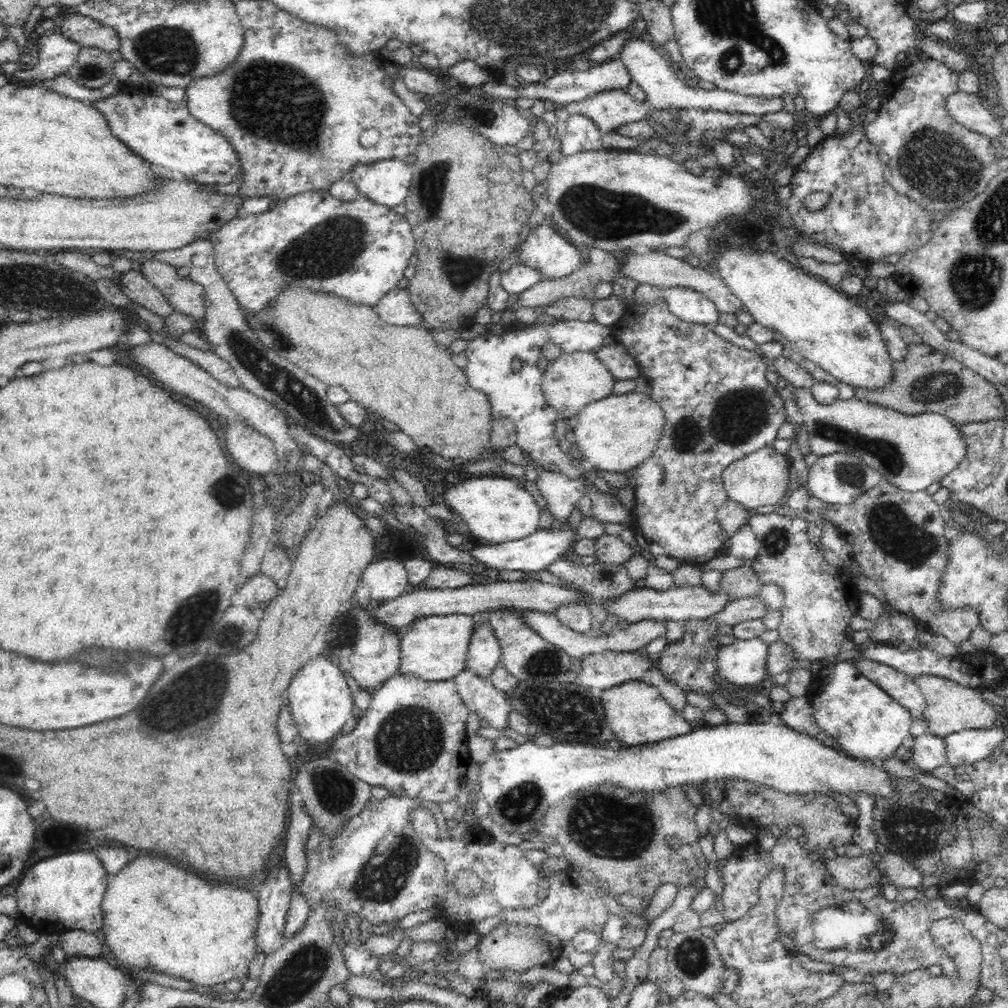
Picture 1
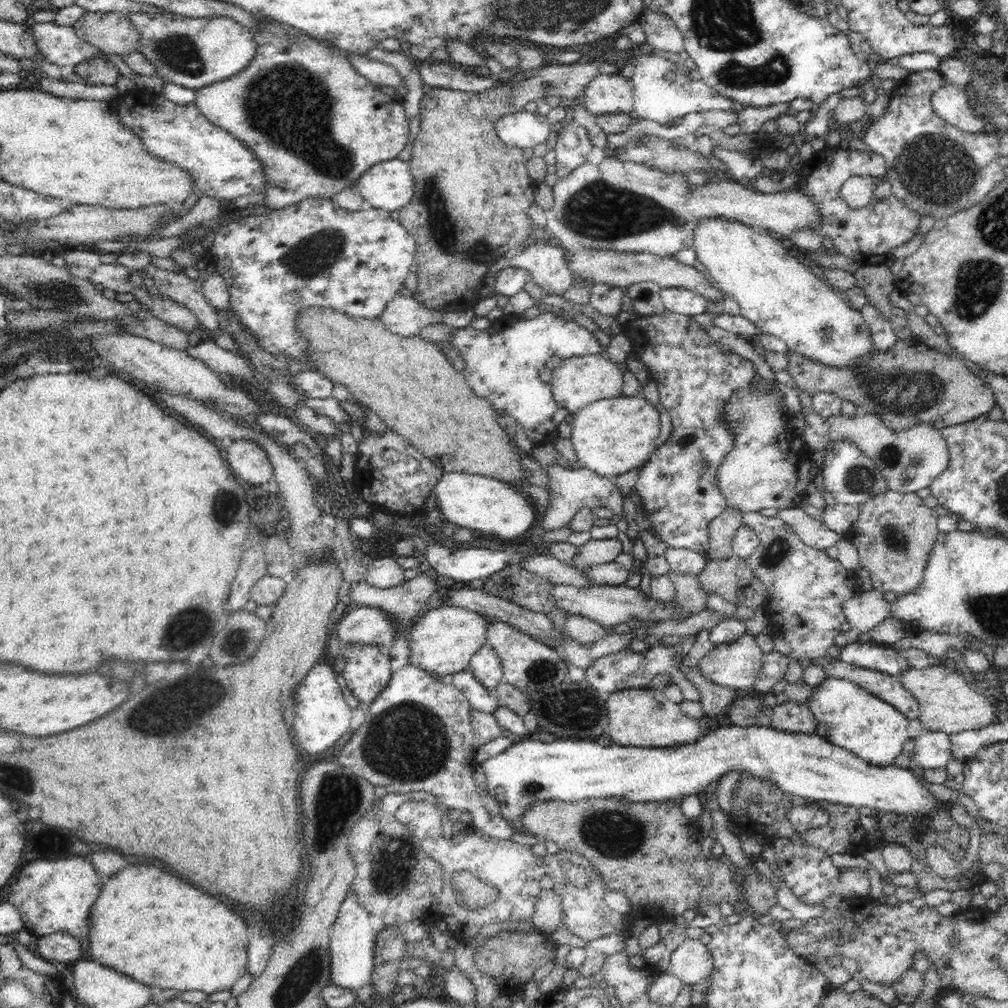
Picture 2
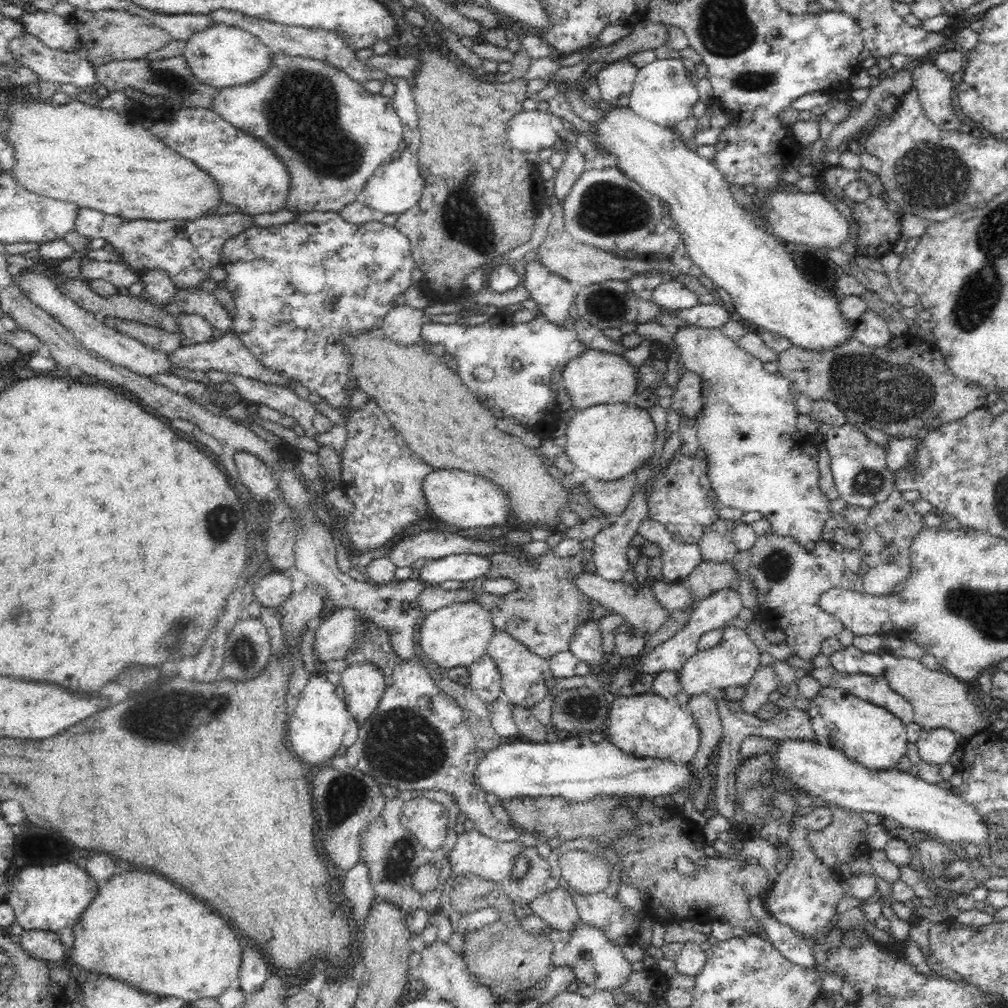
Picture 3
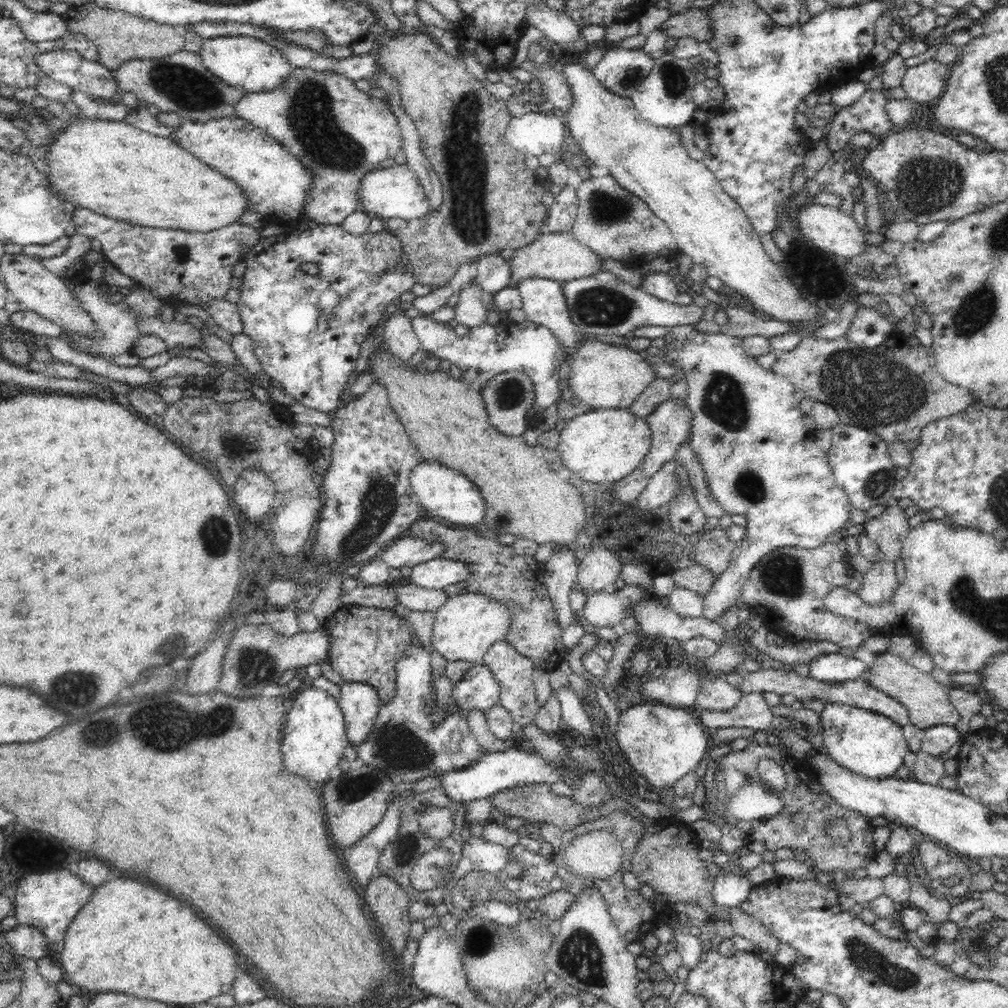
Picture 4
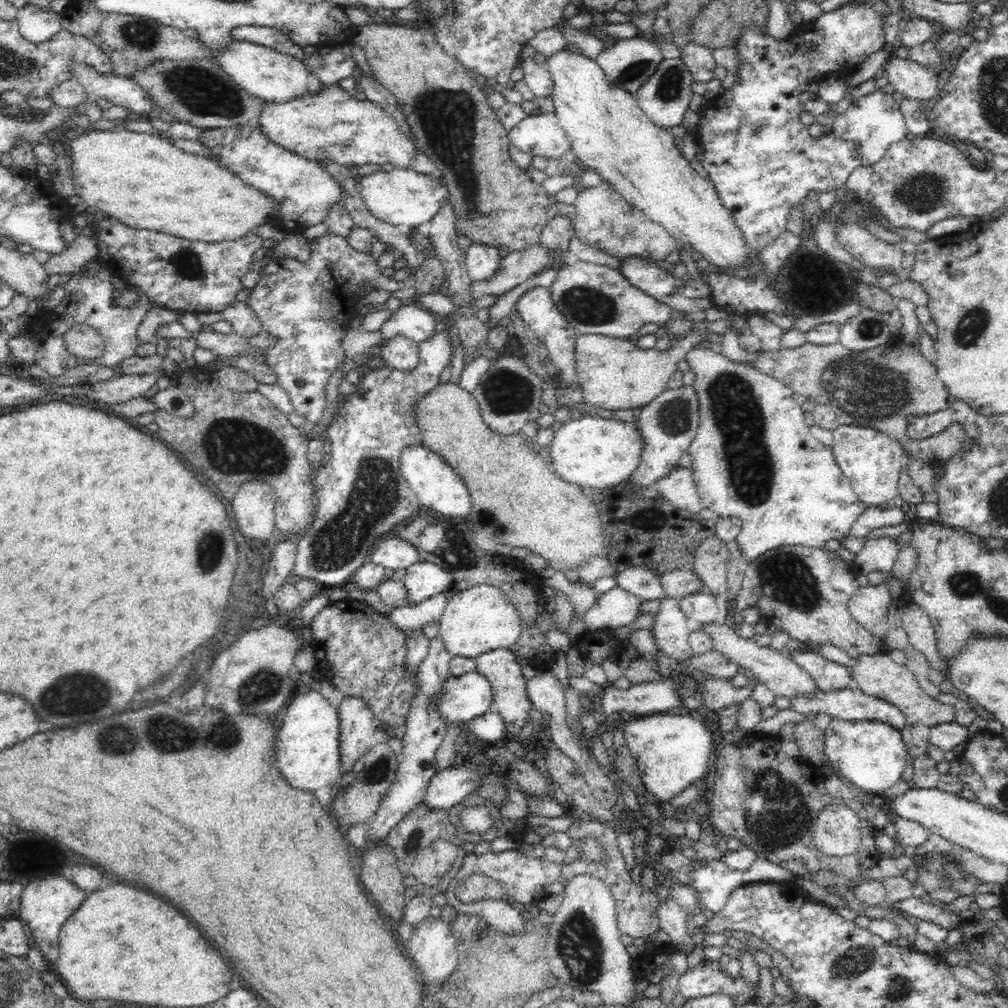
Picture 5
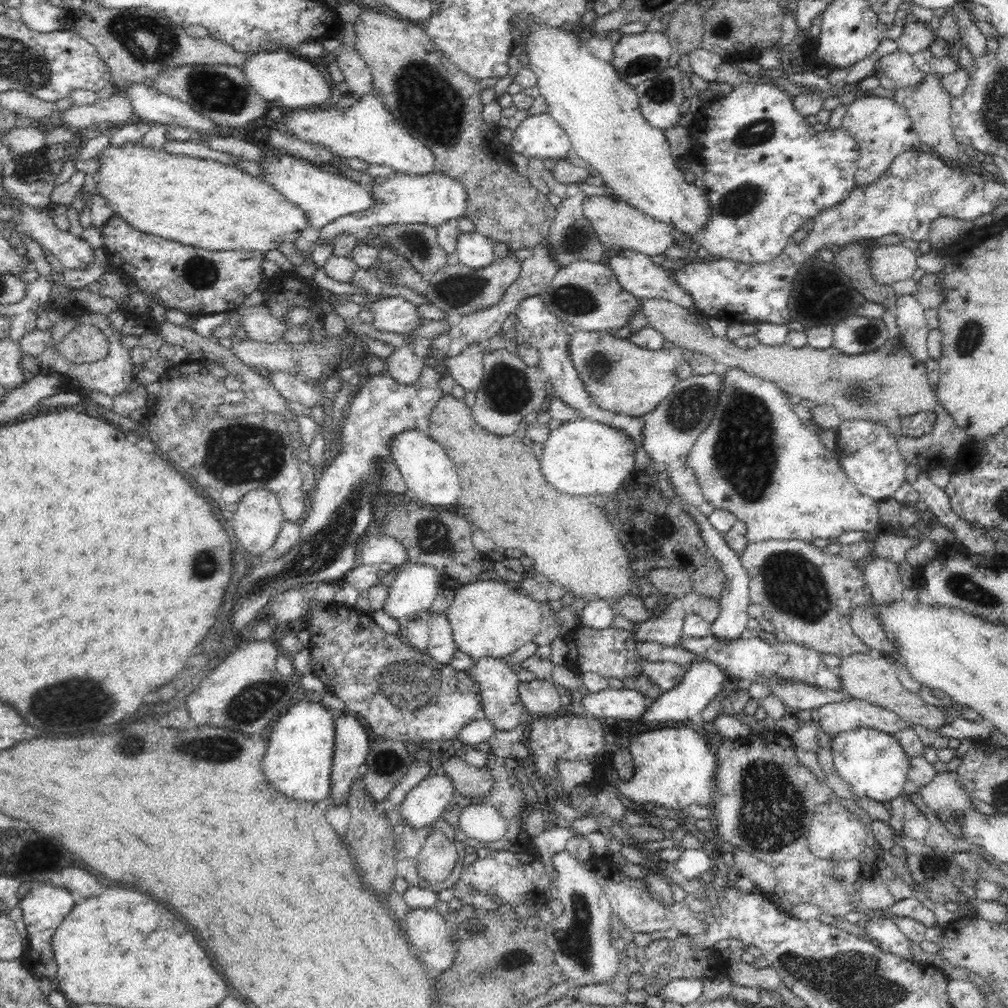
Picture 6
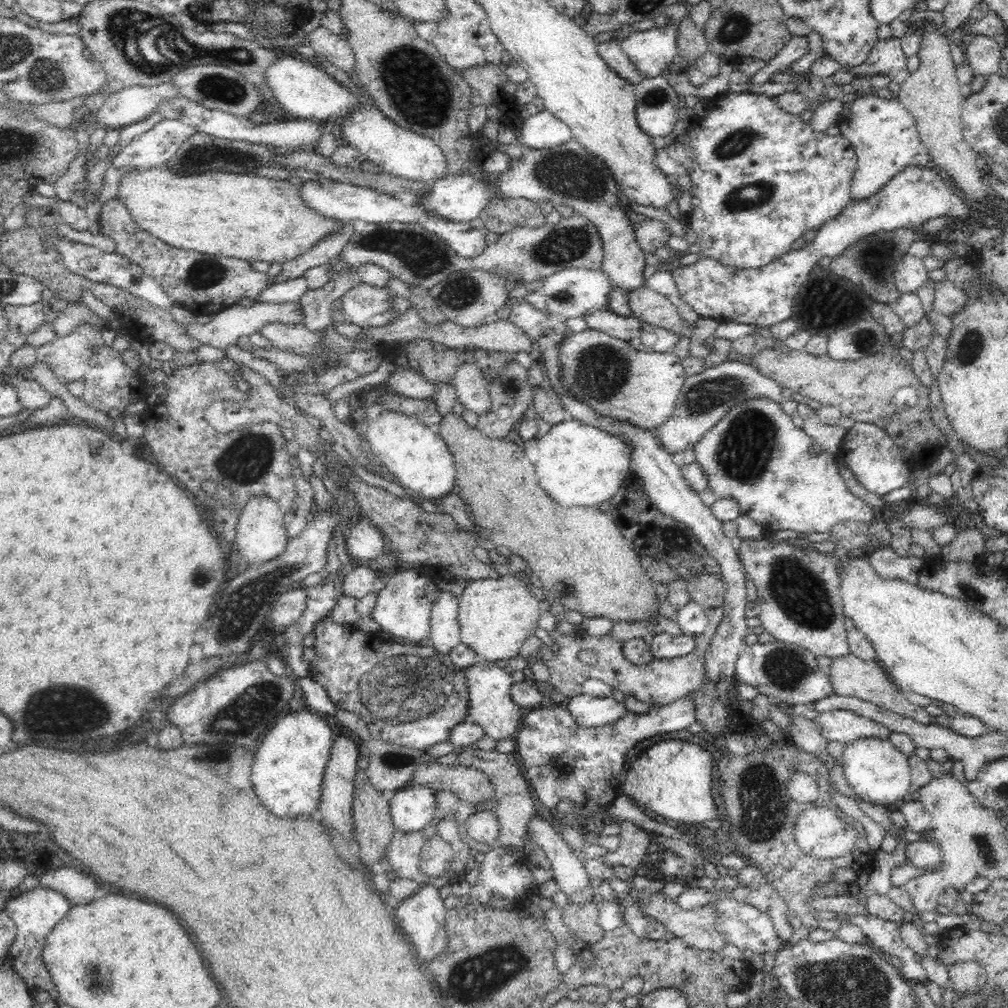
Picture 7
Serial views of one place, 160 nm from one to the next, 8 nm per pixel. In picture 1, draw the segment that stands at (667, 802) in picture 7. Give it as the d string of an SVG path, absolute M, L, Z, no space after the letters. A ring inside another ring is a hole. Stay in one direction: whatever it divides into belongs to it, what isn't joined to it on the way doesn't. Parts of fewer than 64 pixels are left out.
M642 680L624 682L618 686L612 686L608 690L600 692L602 706L604 707L605 719L620 742L632 745L644 745L666 738L674 738L688 734L692 731L690 722L682 718L681 712L677 711L662 697L660 690Z

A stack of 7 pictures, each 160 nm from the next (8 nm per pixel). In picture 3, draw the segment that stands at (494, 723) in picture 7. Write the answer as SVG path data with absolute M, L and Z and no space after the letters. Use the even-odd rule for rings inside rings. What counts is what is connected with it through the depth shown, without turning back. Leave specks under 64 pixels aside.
M495 630L488 643L486 654L495 662L501 673L501 690L509 698L511 705L534 706L547 696L555 683L556 677L552 676L548 668L548 660L530 652L507 632Z

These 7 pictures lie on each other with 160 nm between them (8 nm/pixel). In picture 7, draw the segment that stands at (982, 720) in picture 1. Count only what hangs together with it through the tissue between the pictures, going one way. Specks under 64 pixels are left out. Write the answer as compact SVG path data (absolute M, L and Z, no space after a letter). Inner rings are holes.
M848 653L843 657L832 659L831 665L827 669L830 677L830 682L833 688L833 693L840 696L854 696L885 708L886 710L895 712L902 717L909 718L920 724L930 724L939 721L931 714L926 712L925 707L916 706L911 702L908 702L902 690L898 688L885 670L874 660L866 662L852 653Z

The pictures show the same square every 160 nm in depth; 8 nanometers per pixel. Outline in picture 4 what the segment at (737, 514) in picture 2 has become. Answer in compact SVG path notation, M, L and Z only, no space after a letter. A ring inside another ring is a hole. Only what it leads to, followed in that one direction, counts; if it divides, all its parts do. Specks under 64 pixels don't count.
M716 526L695 544L695 562L718 578L728 568L736 545L736 541L728 537L726 529Z

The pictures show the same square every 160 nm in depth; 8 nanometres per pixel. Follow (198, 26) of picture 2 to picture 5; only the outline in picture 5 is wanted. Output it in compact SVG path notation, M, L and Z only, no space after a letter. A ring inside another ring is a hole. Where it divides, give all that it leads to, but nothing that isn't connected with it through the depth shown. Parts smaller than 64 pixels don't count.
M234 41L228 48L216 50L212 58L240 87L265 102L290 102L310 90L310 71L296 57L253 42Z

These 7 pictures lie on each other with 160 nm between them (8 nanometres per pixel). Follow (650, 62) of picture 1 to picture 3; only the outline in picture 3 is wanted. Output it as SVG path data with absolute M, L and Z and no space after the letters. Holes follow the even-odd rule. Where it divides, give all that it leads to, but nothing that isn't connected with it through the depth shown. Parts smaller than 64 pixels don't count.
M681 58L656 59L639 68L629 96L629 108L656 125L675 129L679 122L691 116L692 108L698 102L696 79L684 67Z

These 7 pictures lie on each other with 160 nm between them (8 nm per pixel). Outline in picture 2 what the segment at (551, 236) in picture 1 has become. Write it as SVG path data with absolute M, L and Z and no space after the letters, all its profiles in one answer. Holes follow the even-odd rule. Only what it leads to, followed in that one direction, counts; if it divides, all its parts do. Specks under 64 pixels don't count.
M549 237L538 239L512 258L502 255L488 269L486 276L496 278L501 270L513 266L526 270L532 282L538 284L548 295L558 296L577 282L576 276L563 259L565 252L558 242Z

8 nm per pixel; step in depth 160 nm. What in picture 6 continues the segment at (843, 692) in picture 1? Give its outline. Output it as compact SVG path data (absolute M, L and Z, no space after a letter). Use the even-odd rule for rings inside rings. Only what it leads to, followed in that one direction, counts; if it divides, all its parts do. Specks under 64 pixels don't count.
M856 728L856 730L850 730L850 732L838 732L838 734L834 734L834 736L832 736L831 753L833 756L835 770L842 777L842 780L849 784L849 788L856 798L866 798L870 801L876 801L878 803L884 803L888 805L890 801L894 801L897 797L900 797L900 794L902 794L904 784L906 784L906 780L908 780L907 774L911 758L904 752L904 749L900 746L900 743L898 742L898 739L895 737L895 735L886 734L885 732L872 730L870 728Z

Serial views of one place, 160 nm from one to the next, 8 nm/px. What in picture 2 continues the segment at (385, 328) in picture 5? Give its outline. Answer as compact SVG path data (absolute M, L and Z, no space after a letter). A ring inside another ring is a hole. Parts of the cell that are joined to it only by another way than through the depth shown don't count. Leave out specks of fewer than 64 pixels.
M546 312L530 320L510 318L506 326L500 322L487 330L476 330L472 326L455 329L450 346L457 348L459 357L466 361L463 373L467 386L478 397L486 399L498 416L515 418L536 445L549 442L558 434L552 416L560 407L554 400L551 386L540 379L546 363L553 356L570 359L603 353L594 333L574 321L558 319Z

